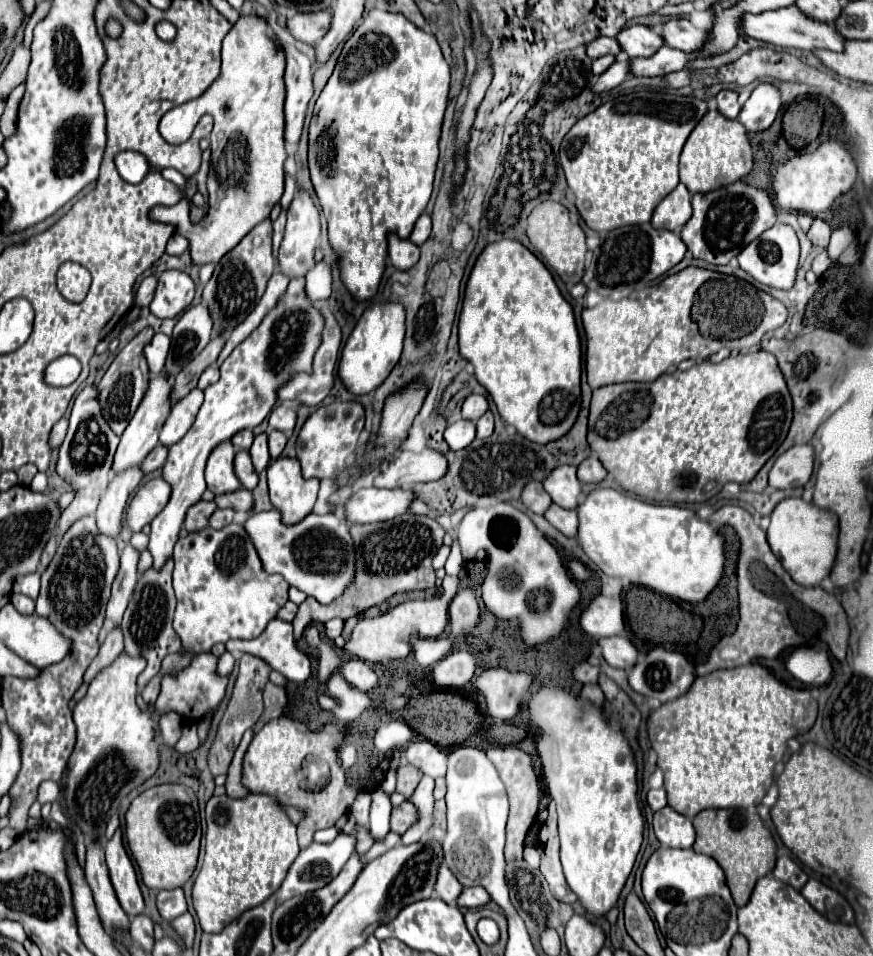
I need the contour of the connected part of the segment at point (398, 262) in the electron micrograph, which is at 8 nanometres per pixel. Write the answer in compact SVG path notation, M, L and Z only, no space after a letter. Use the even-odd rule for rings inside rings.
M389 233L389 261L397 269L407 271L419 261L419 247L409 239L401 239L395 233Z

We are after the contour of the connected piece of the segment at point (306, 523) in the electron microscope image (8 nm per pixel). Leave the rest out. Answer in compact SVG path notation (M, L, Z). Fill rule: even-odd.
M277 509L253 513L245 523L249 537L253 539L257 553L267 573L277 573L287 579L289 585L315 597L319 603L331 603L341 597L345 587L353 585L355 579L355 545L349 535L347 521L337 513L309 513L295 525L281 523Z

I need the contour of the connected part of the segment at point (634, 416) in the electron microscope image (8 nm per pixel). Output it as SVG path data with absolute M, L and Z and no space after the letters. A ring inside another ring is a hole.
M755 351L755 353L747 353L747 355L727 357L721 363L703 361L703 363L693 365L689 371L675 371L671 375L665 373L657 381L651 381L651 383L619 383L619 385L605 385L605 387L595 389L593 399L591 399L591 411L589 411L587 439L589 439L591 451L601 459L603 467L617 479L617 483L625 491L635 493L635 495L645 497L655 503L703 503L703 501L709 501L711 497L715 497L723 489L723 485L729 481L749 483L759 473L759 469L773 457L777 447L785 441L787 431L791 427L791 419L793 419L793 401L791 401L787 383L781 375L775 355L771 355L767 351Z

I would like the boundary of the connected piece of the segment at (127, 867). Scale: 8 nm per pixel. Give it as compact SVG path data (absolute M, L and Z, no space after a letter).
M121 829L113 835L111 841L105 845L105 855L107 855L107 867L111 875L111 883L115 889L115 895L123 907L123 911L129 917L137 917L143 913L143 895L139 891L137 875L133 869L133 863L123 847L121 839Z

